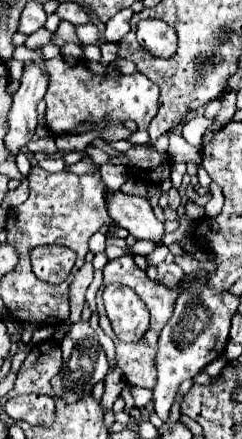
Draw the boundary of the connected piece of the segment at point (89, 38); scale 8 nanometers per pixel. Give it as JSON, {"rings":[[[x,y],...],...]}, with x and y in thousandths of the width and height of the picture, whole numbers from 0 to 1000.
{"rings":[[[380,52],[314,59],[314,77],[343,100],[401,100],[409,96],[405,66]]]}

